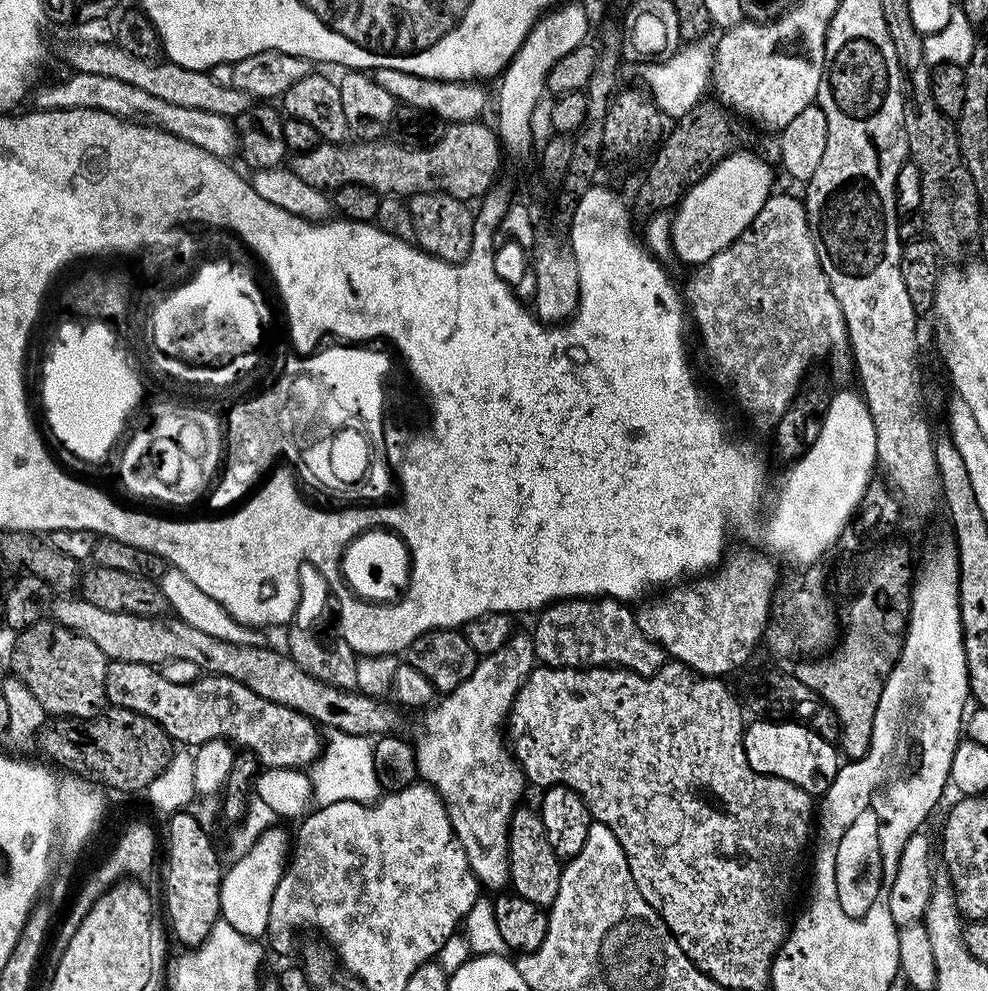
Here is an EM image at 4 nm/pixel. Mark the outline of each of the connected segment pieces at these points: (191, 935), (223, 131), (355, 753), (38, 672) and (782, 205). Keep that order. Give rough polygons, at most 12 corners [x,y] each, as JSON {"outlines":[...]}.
{"outlines":[[[191,811],[167,817],[164,904],[184,946],[220,915],[220,856]],[[82,72],[37,87],[46,112],[102,110],[161,128],[214,154],[237,155],[236,125]],[[332,729],[308,772],[319,807],[373,803],[371,739]],[[51,618],[19,629],[11,675],[49,717],[109,707],[110,661]],[[803,201],[682,288],[716,379],[775,429],[849,353]]]}

